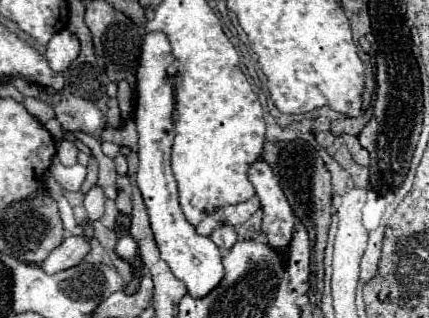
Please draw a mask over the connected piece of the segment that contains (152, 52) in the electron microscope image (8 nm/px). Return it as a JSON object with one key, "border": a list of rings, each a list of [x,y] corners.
{"border":[[[153,31],[147,33],[141,45],[141,61],[137,69],[137,109],[135,109],[135,123],[139,131],[139,169],[137,169],[137,185],[145,199],[151,229],[155,235],[155,243],[159,247],[161,259],[171,267],[173,275],[187,285],[187,291],[193,297],[207,295],[223,277],[221,265],[221,251],[209,239],[195,231],[195,227],[185,219],[179,197],[177,197],[177,183],[171,171],[171,145],[173,145],[173,107],[175,107],[175,93],[173,83],[169,81],[167,67],[173,63],[171,45],[165,33]]]}

